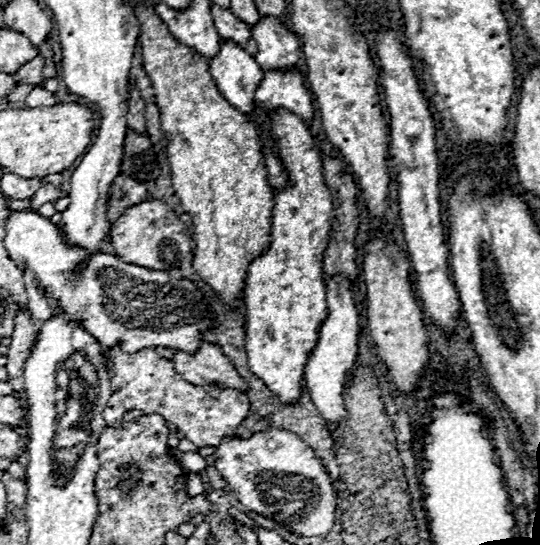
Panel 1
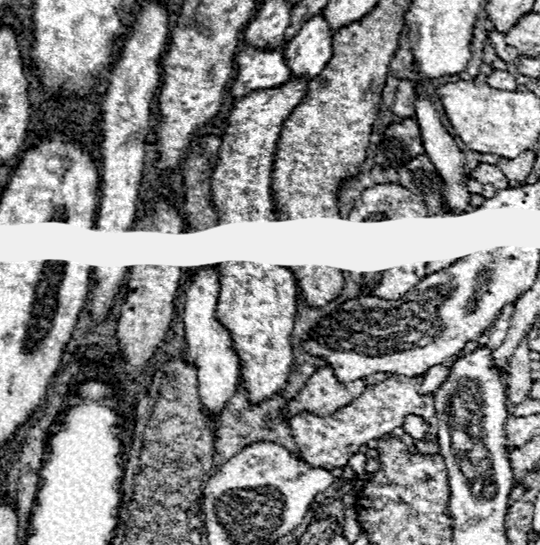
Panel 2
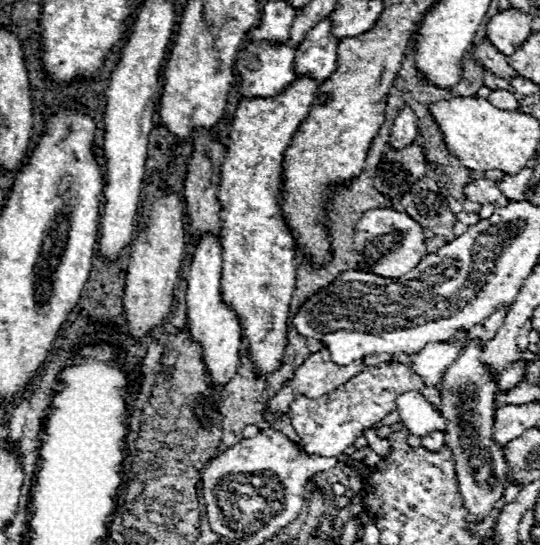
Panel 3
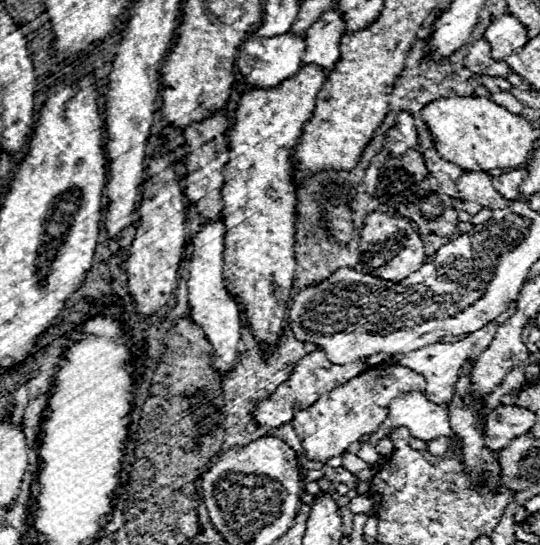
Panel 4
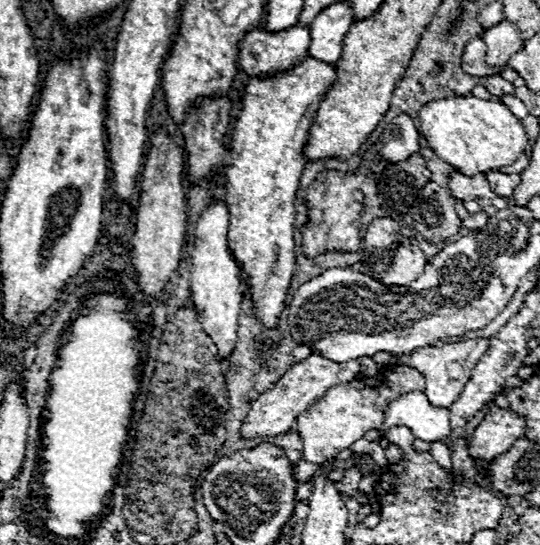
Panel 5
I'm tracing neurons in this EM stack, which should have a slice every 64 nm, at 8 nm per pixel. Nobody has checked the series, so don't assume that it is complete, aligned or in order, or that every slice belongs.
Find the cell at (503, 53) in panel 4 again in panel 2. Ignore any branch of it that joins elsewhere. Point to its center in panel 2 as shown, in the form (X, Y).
(505, 7)

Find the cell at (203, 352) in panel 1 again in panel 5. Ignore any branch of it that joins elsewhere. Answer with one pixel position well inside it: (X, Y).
(305, 383)

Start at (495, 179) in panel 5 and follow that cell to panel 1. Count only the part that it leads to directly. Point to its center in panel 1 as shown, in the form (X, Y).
(18, 189)

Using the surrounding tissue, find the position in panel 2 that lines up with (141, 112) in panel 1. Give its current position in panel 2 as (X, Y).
(398, 92)

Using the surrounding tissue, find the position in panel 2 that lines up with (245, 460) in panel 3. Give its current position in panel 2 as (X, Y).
(245, 475)

